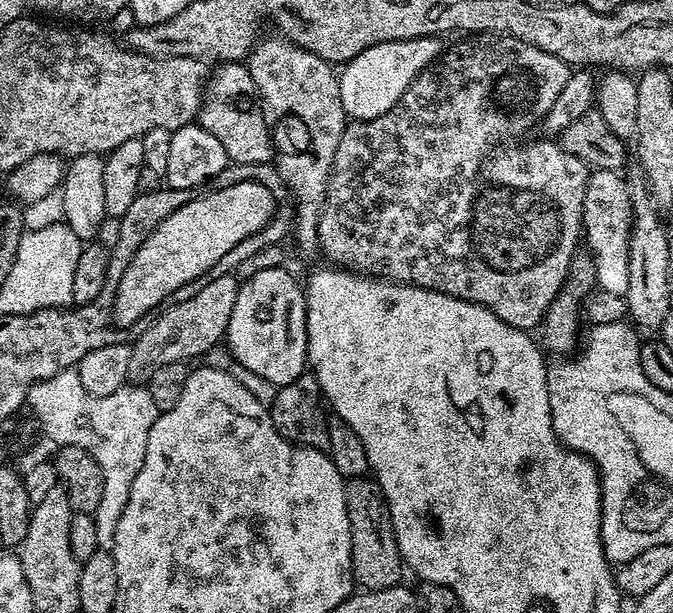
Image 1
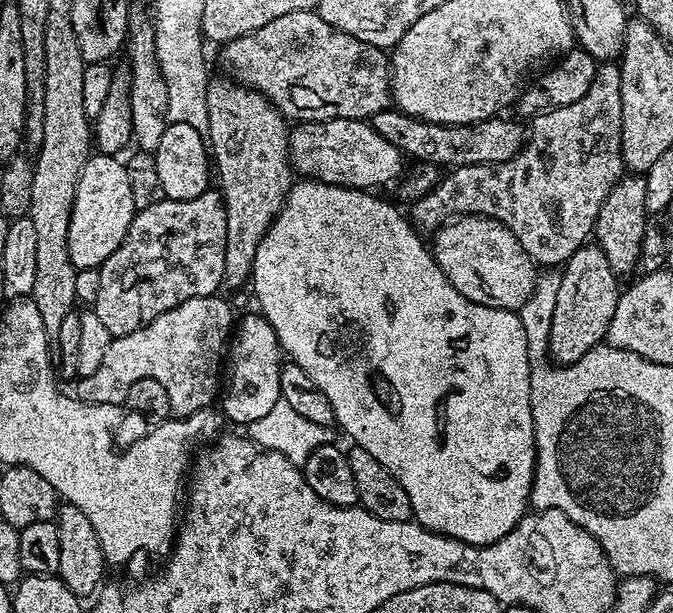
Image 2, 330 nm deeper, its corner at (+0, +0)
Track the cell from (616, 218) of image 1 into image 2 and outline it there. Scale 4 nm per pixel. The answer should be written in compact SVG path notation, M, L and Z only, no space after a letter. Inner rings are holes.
M595 246L579 248L562 265L564 272L558 276L552 301L552 329L548 335L548 351L557 365L563 366L578 362L608 335L610 318L614 318L614 306L622 291L618 274L606 262L606 254Z

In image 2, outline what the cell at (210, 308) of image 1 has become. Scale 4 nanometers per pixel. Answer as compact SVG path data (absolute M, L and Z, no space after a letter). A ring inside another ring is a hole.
M213 79L208 86L208 131L207 143L214 157L214 168L220 171L218 191L224 198L226 214L226 266L224 267L223 287L240 288L249 283L254 266L254 254L268 232L272 221L284 208L288 189L294 183L292 165L288 163L289 121L261 92L245 88L231 79Z

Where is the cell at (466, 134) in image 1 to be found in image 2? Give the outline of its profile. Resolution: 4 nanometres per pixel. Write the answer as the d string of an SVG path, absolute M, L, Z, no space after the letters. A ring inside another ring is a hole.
M600 62L596 65L596 79L586 94L578 99L578 102L573 102L566 106L558 106L531 117L524 147L520 149L520 153L517 156L497 164L479 164L478 166L462 166L461 168L451 169L447 173L449 176L445 180L443 177L427 196L419 197L418 204L420 204L420 209L416 212L416 220L414 216L414 224L420 230L425 230L424 228L436 230L449 218L482 216L507 226L514 234L514 238L518 238L518 242L522 242L522 250L526 250L526 254L530 254L530 258L537 265L556 264L556 266L562 266L579 248L583 248L589 243L596 226L598 210L602 210L602 202L606 202L610 190L620 181L620 177L625 175L625 172L624 159L622 158L622 78L620 77L620 65L616 62Z

